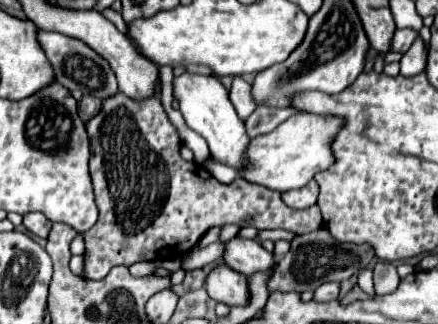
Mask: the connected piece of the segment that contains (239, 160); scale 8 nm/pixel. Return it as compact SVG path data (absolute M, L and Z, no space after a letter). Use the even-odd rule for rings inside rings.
M183 72L181 76L173 78L173 98L179 102L187 126L207 140L211 156L221 164L233 166L235 170L243 168L243 164L247 162L245 148L249 144L249 138L245 134L245 124L243 120L239 120L225 86L215 76Z

